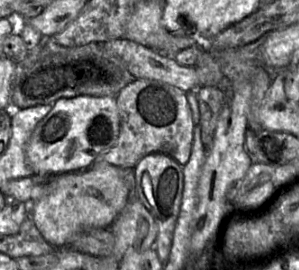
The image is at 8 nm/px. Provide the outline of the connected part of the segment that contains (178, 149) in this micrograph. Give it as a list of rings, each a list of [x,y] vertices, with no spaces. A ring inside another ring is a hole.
[[[134,80],[115,97],[120,116],[120,131],[116,143],[93,163],[111,164],[123,169],[133,169],[137,163],[151,153],[163,153],[175,159],[180,165],[188,163],[193,143],[195,123],[189,107],[187,93],[169,84],[151,80]]]

